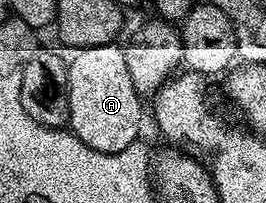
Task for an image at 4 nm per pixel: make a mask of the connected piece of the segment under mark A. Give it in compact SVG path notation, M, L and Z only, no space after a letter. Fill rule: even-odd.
M115 42L93 47L81 47L68 63L68 100L70 101L70 117L68 127L71 134L80 138L90 149L98 149L98 153L122 153L126 145L137 142L140 136L140 122L146 119L146 111L140 108L142 97L134 89L134 81L130 81L130 69L126 69L124 47Z

